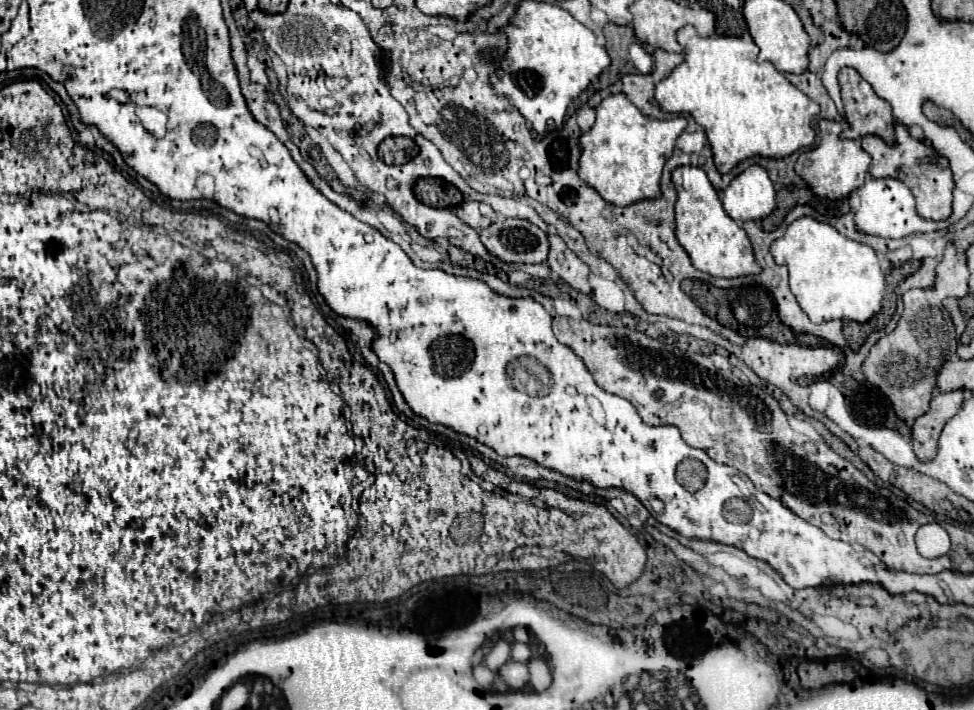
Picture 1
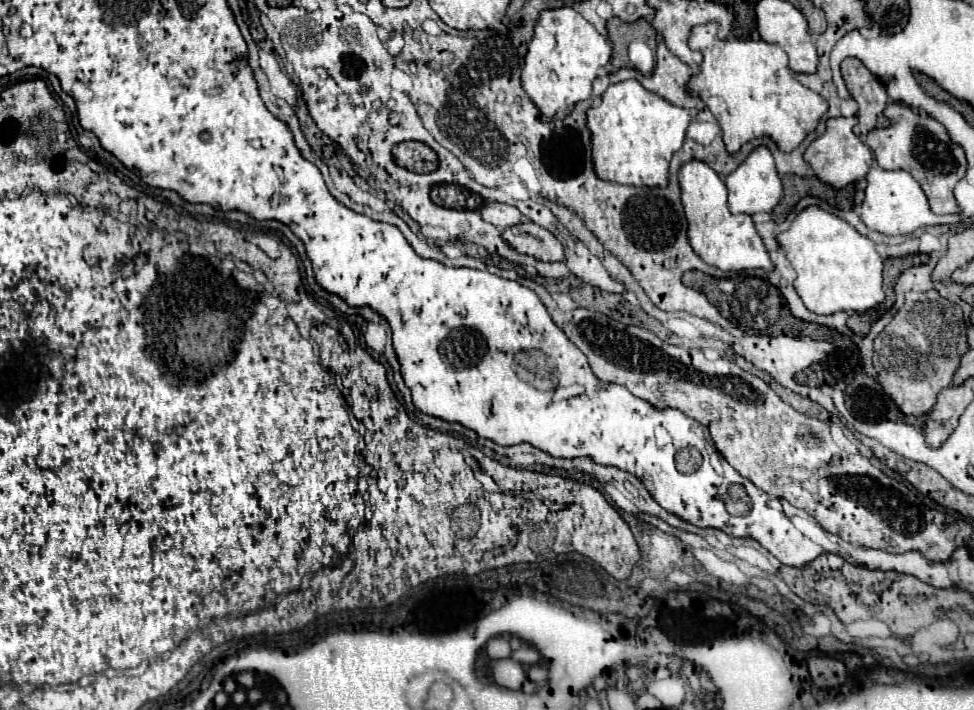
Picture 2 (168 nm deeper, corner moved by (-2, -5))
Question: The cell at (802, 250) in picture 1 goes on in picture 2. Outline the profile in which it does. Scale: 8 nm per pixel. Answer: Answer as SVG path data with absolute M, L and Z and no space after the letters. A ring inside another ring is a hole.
M808 206L796 216L790 230L778 236L778 244L782 244L786 258L798 274L794 288L810 312L824 316L834 312L866 312L884 302L882 258L876 252L876 244L834 214Z

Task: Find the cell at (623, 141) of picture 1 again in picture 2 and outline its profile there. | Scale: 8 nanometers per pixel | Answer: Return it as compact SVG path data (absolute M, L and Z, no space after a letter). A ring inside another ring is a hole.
M636 80L610 86L598 106L588 110L586 128L592 136L592 164L600 180L626 186L664 188L668 184L668 164L672 154L682 148L682 136L696 110L678 108L664 98L644 90Z

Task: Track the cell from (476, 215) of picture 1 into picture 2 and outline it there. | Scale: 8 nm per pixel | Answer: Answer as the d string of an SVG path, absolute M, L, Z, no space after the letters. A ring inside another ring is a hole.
M484 204L480 208L480 216L494 224L498 230L504 230L508 226L514 226L522 220L520 212L514 206L506 206L506 204Z

